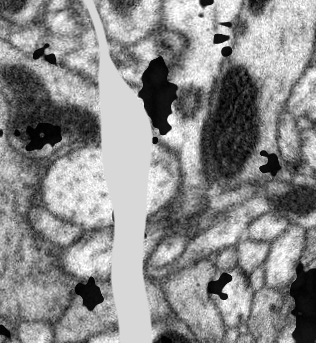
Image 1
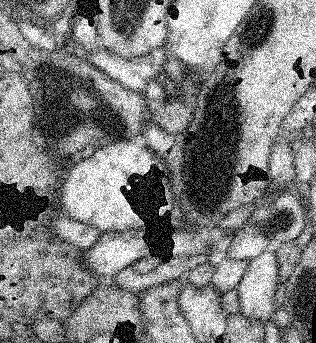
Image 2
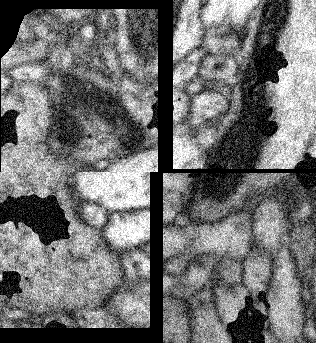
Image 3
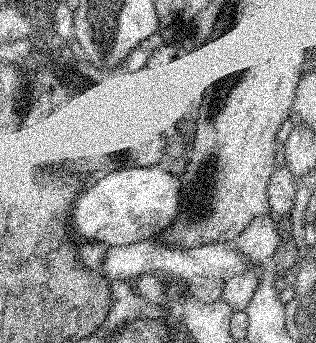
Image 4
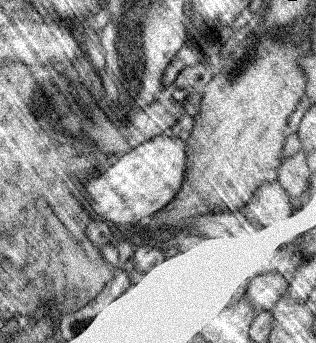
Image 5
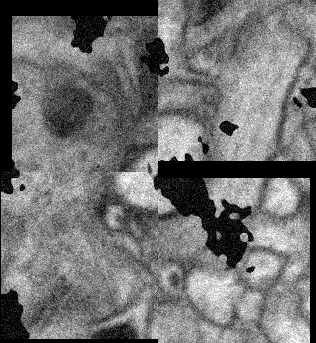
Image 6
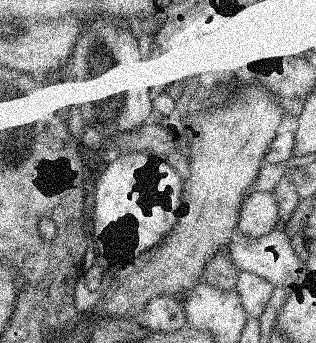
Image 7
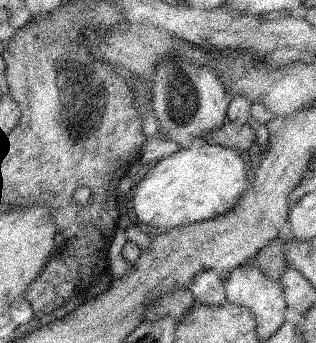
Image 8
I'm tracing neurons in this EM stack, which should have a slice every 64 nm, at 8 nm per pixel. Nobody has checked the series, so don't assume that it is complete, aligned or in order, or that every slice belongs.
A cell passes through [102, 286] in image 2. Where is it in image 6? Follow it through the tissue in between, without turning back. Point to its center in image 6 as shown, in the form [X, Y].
[169, 329]

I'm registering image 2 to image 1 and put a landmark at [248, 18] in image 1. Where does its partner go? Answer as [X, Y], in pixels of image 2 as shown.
[244, 41]

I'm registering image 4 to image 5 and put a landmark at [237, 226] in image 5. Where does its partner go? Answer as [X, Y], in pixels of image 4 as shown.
[236, 255]

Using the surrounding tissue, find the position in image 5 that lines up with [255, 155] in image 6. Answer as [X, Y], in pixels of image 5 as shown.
[245, 175]

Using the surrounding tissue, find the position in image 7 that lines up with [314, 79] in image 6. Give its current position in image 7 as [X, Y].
[296, 129]

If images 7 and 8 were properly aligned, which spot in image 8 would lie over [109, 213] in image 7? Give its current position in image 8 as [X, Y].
[151, 190]

